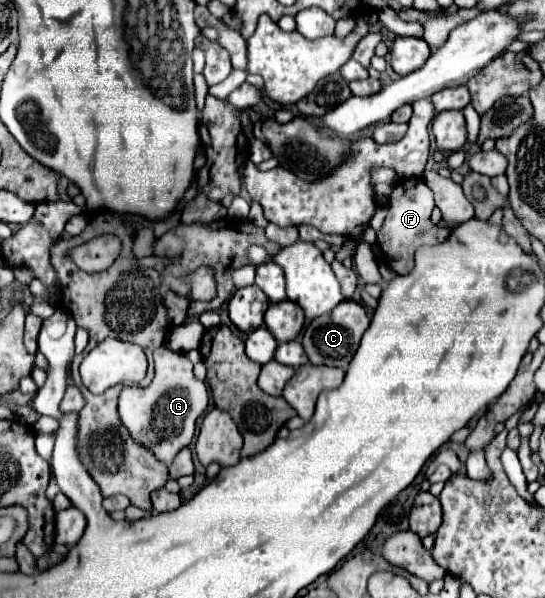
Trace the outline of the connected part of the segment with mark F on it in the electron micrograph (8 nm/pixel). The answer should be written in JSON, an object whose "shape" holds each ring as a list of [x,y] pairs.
{"shape":[[[409,178],[405,182],[401,182],[389,198],[389,214],[387,214],[381,230],[377,232],[377,244],[387,262],[403,262],[403,274],[409,274],[413,270],[415,248],[441,244],[451,234],[451,228],[437,226],[431,222],[433,208],[435,208],[435,204],[431,198],[431,190],[425,184],[425,180],[419,180],[419,178]]]}

